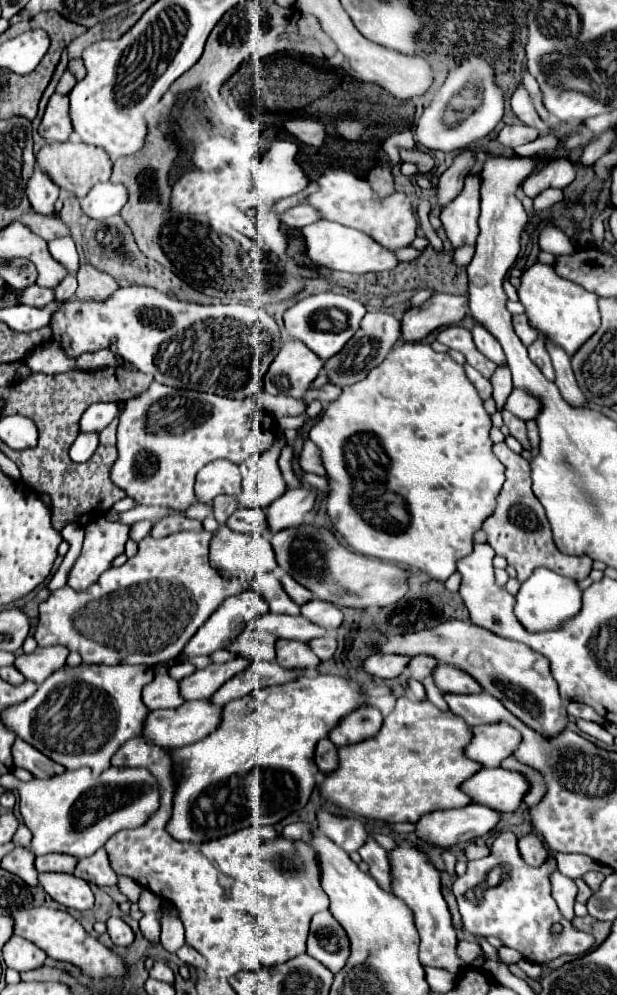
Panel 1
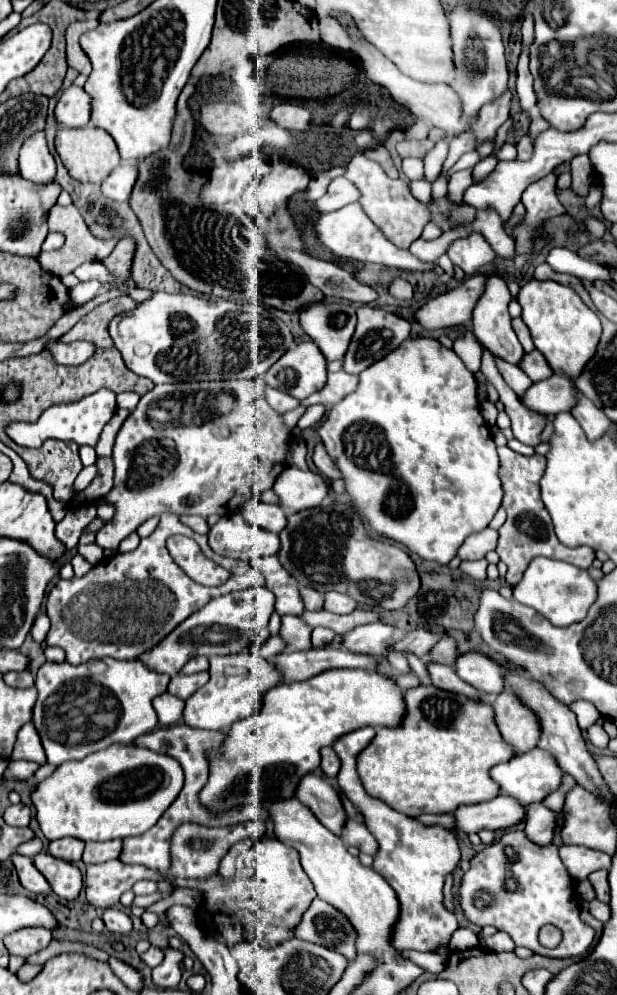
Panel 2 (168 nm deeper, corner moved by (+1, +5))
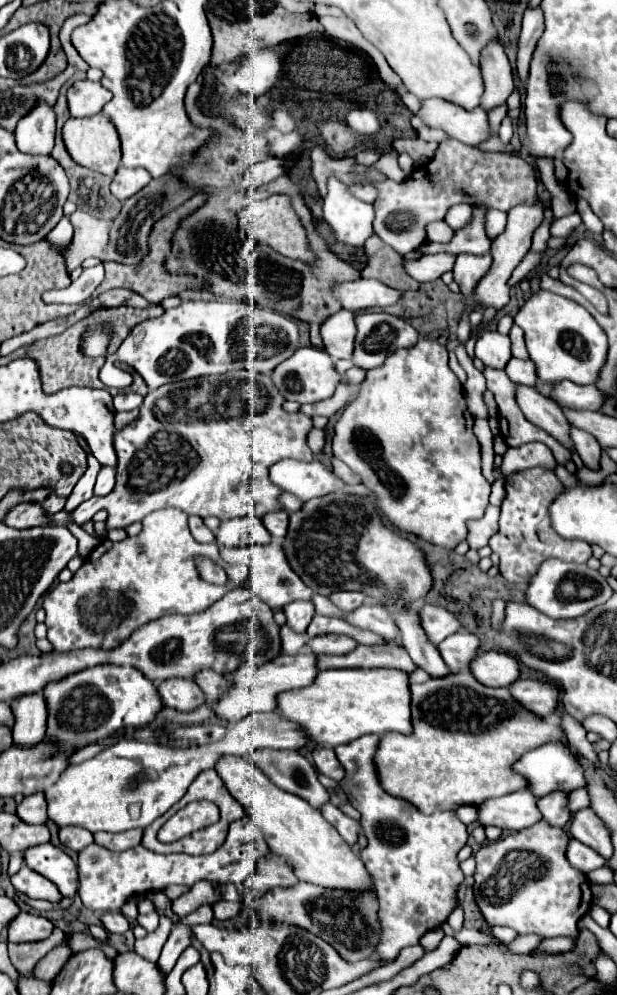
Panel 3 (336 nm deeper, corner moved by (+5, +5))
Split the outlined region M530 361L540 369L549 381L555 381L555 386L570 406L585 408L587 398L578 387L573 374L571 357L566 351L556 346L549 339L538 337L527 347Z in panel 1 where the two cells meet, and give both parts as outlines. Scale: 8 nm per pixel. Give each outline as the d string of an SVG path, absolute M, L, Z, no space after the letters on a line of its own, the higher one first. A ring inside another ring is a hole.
M538 337L531 346L527 347L530 361L540 369L543 376L549 381L555 381L555 370L546 350L546 345L543 337Z
M544 339L544 341L555 370L555 386L558 387L562 398L565 398L566 402L570 403L570 406L585 408L587 398L578 387L577 380L573 374L571 357L549 339Z

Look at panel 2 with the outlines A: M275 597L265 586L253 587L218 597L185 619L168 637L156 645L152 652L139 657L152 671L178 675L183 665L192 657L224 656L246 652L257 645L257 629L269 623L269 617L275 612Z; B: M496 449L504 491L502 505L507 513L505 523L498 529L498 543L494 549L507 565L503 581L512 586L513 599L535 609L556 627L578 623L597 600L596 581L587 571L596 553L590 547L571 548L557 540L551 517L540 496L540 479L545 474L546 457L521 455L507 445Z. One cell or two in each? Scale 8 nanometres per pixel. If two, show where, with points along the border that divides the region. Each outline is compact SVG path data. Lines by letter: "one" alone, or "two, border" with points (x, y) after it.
A: one
B: two, border (586, 570), (564, 560), (539, 555), (528, 563), (522, 577), (512, 586)

